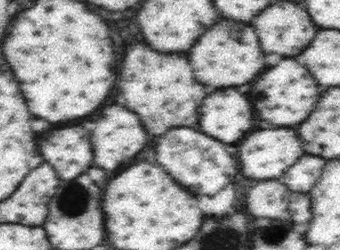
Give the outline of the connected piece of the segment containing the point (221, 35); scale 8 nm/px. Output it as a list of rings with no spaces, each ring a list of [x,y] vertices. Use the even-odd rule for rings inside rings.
[[[220,21],[210,27],[200,41],[190,49],[190,65],[194,67],[196,81],[204,85],[220,87],[236,87],[254,81],[262,69],[266,67],[266,57],[260,47],[258,35],[252,25],[236,23],[236,21]]]

